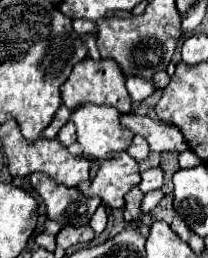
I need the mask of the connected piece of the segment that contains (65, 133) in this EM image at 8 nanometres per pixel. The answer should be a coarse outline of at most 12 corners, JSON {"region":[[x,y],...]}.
{"region":[[72,121],[60,129],[58,141],[64,147],[76,141]]}

